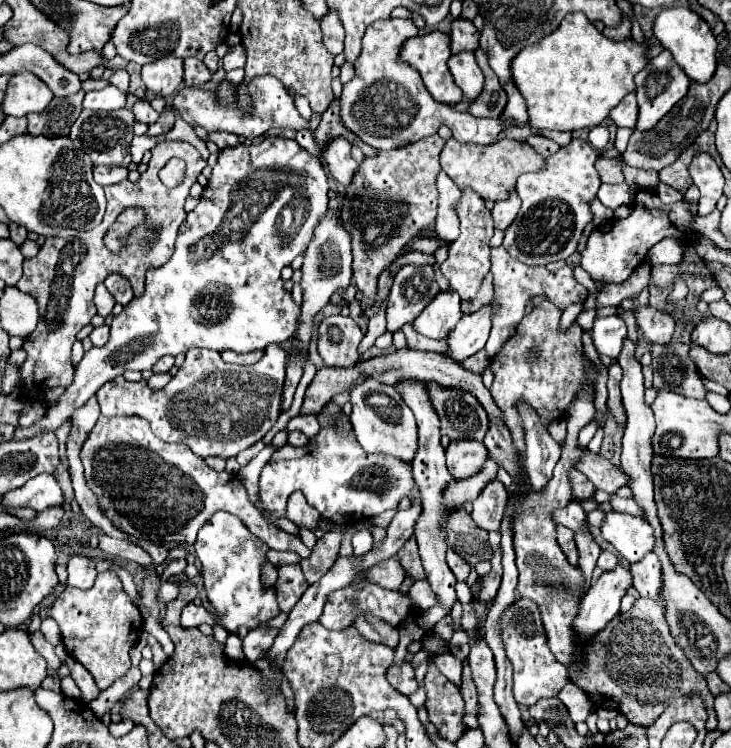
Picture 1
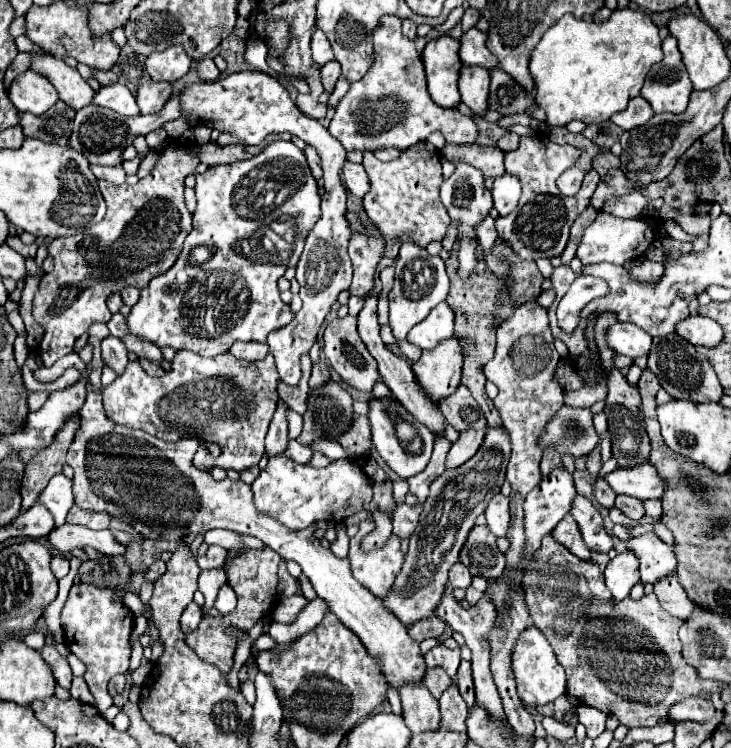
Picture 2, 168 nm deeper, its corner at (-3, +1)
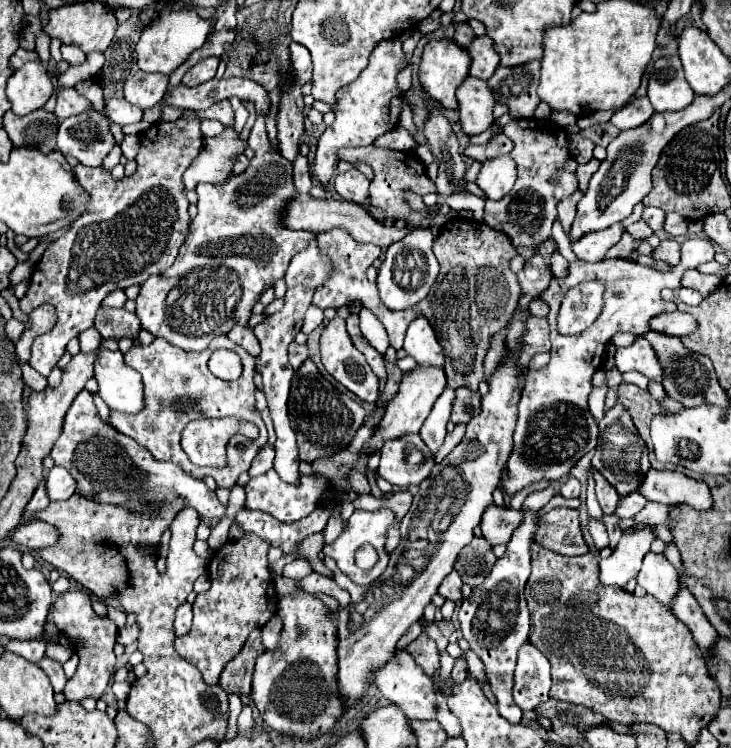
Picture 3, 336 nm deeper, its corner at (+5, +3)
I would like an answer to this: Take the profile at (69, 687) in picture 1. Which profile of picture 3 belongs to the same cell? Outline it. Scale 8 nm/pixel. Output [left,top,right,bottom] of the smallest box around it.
[38,656,66,692]

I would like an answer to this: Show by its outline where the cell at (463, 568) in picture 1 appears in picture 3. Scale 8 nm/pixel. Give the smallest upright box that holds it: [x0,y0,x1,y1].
[438,570,462,602]

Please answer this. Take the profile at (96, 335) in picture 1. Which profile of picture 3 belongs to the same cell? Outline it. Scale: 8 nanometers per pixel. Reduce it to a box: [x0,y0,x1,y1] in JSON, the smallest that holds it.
[94,348,144,414]

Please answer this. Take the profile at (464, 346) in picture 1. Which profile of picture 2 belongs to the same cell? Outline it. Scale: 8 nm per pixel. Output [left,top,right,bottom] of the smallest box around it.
[412,336,462,402]

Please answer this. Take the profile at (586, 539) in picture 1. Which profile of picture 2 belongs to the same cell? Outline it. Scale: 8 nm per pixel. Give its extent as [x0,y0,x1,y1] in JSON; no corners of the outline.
[570,494,612,552]

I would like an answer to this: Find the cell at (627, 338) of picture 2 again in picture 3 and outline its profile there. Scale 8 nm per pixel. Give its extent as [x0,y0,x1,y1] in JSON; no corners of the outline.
[616,336,662,382]

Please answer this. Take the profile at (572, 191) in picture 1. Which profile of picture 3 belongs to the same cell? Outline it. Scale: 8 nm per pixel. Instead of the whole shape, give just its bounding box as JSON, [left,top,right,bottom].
[484,118,578,248]

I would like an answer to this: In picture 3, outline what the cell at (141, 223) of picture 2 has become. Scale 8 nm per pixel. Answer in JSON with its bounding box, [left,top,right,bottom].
[20,100,234,376]

